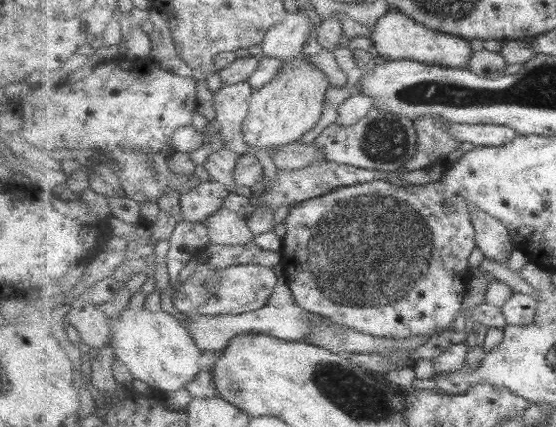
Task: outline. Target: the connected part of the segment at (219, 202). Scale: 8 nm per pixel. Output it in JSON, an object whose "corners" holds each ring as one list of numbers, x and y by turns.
{"corners":[[204,181,181,195,181,218,188,222,203,222,223,208,231,192,215,181]]}

